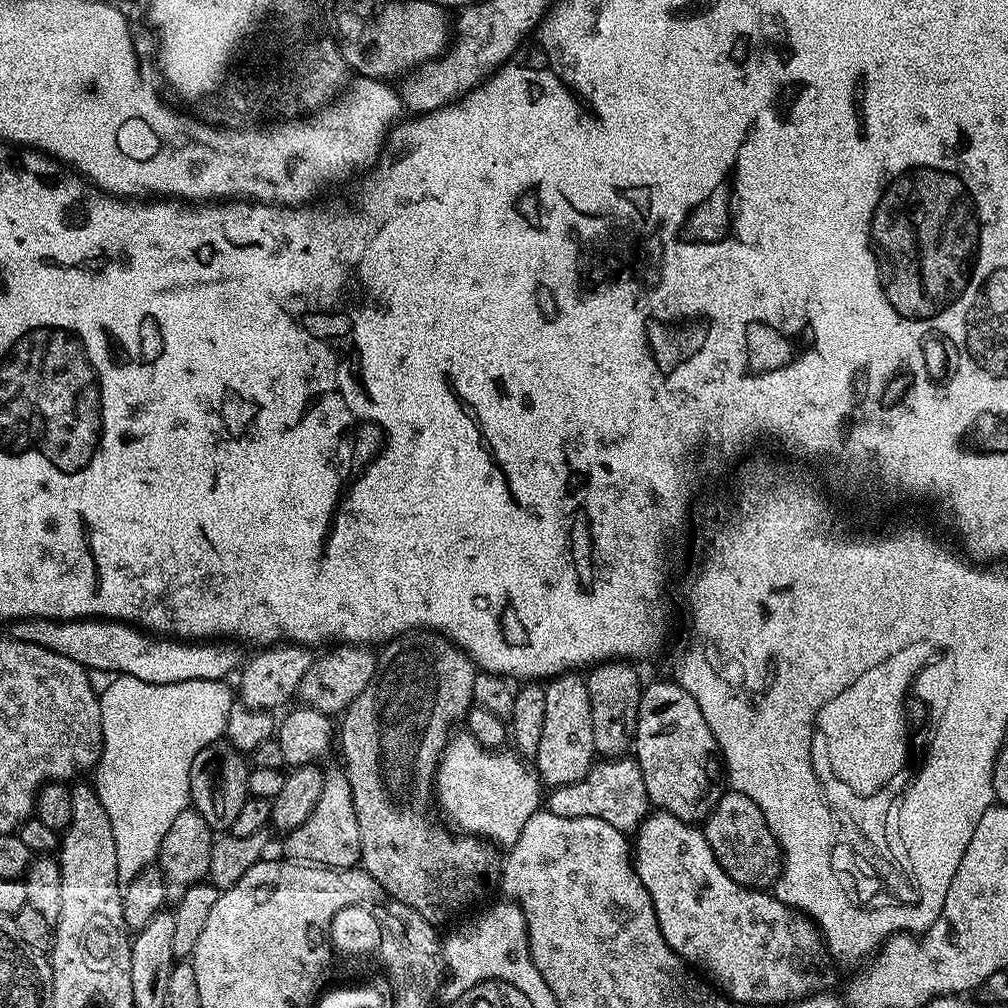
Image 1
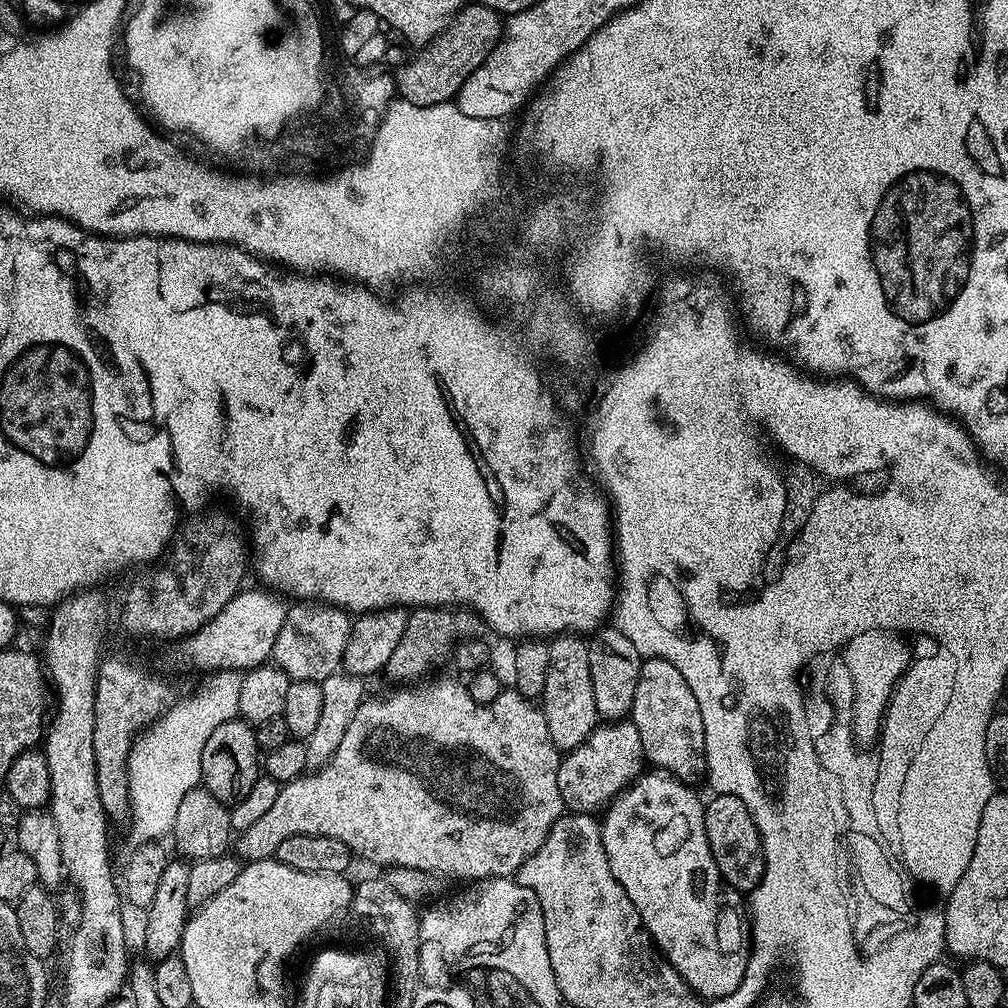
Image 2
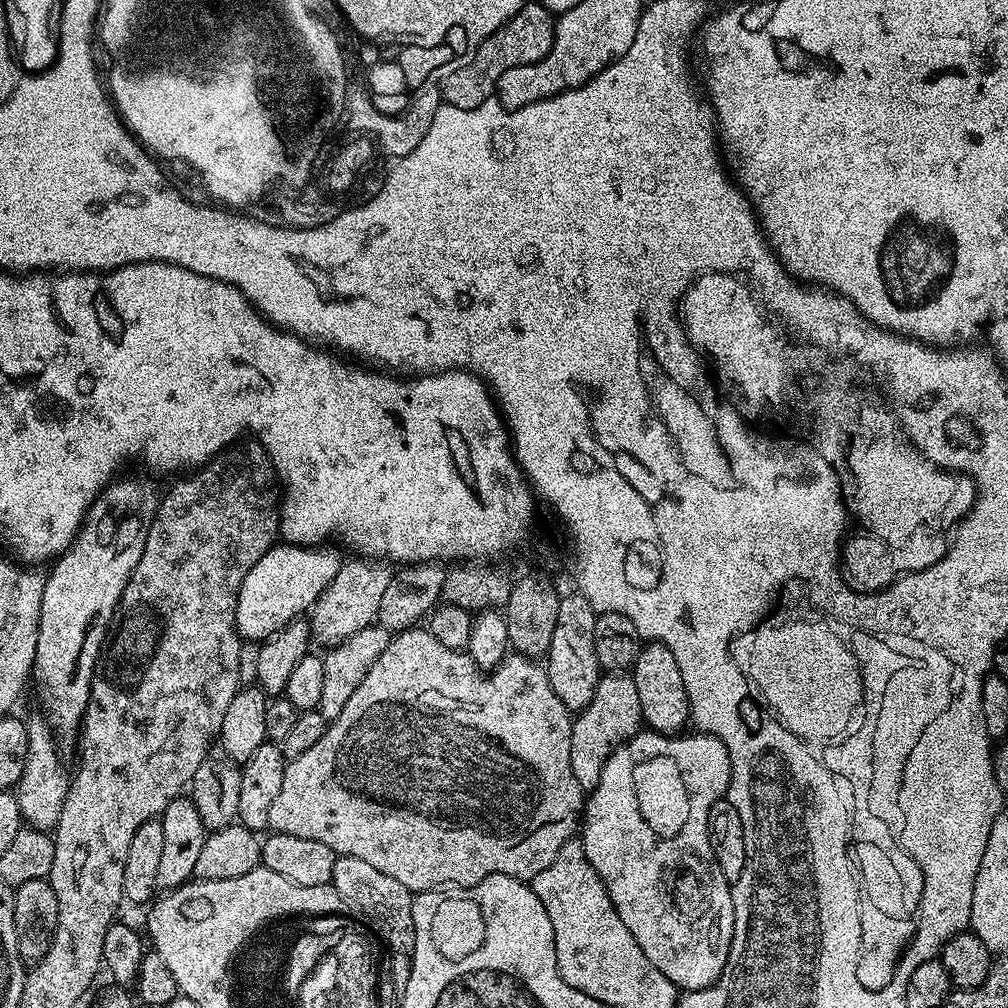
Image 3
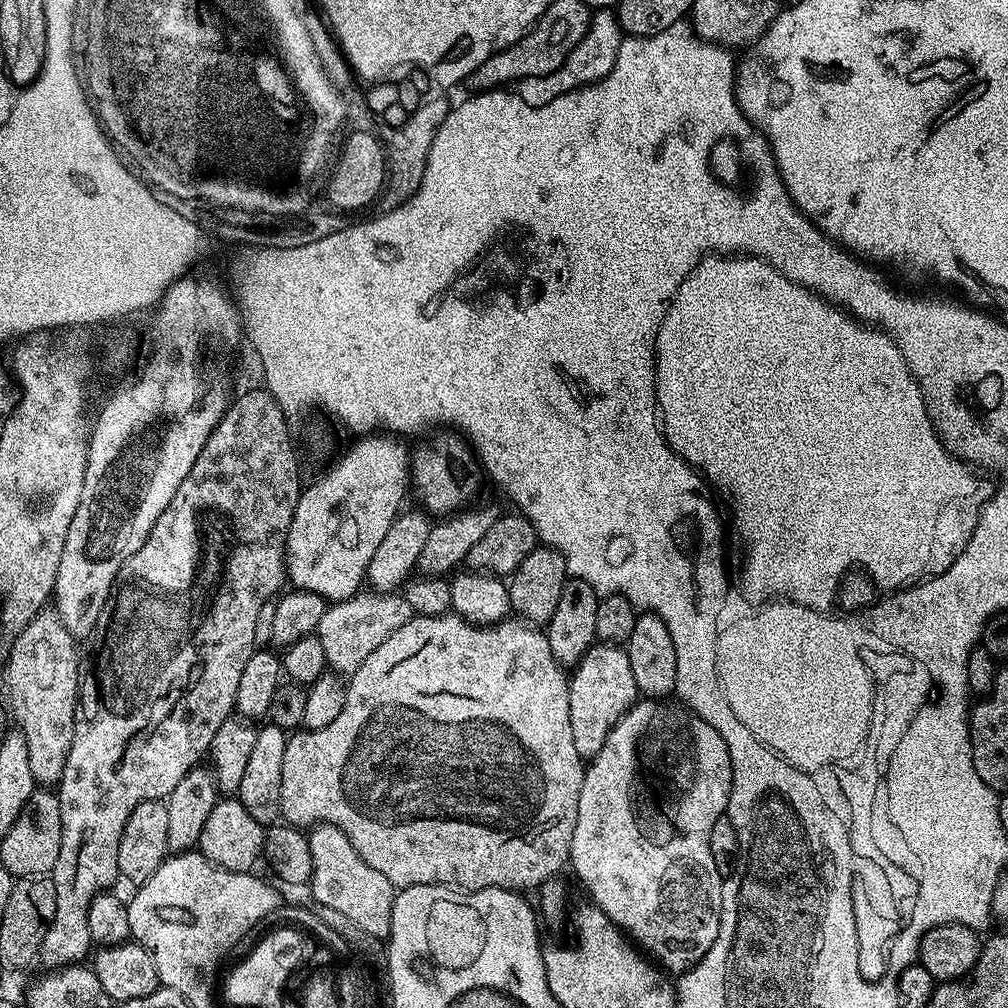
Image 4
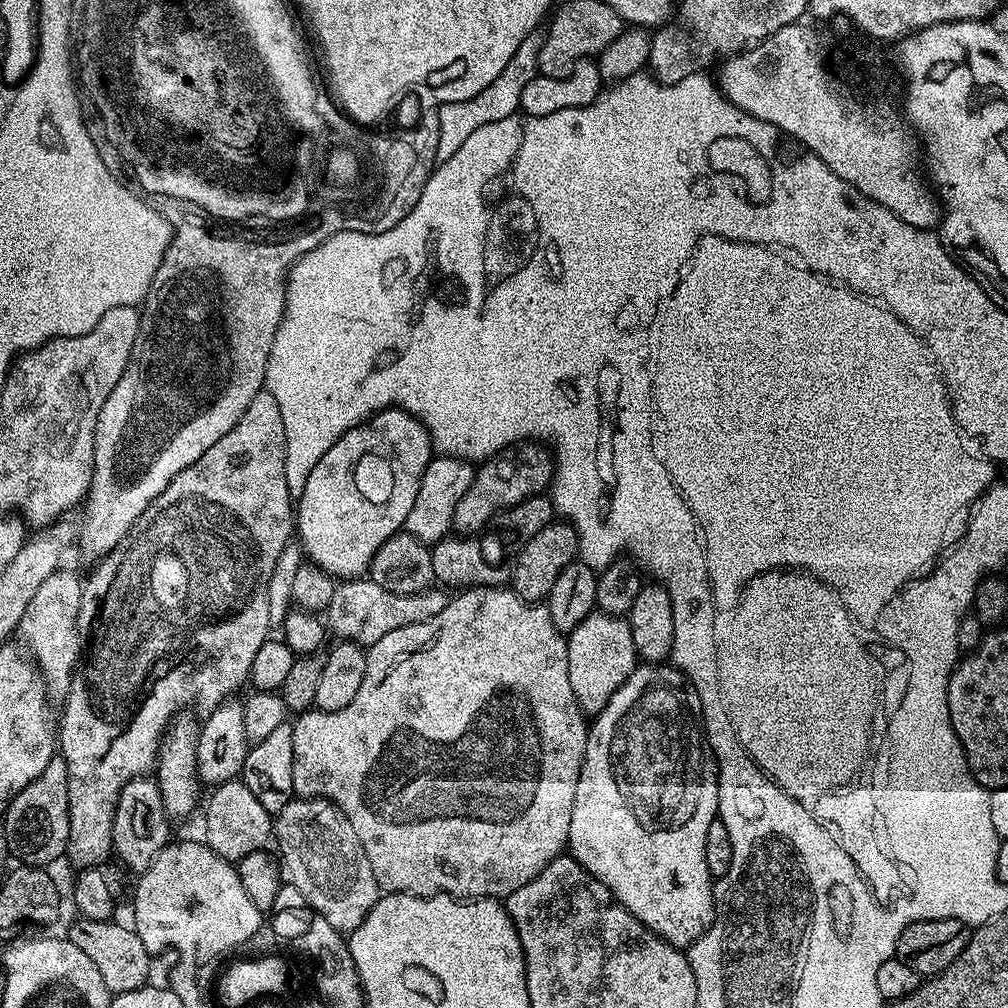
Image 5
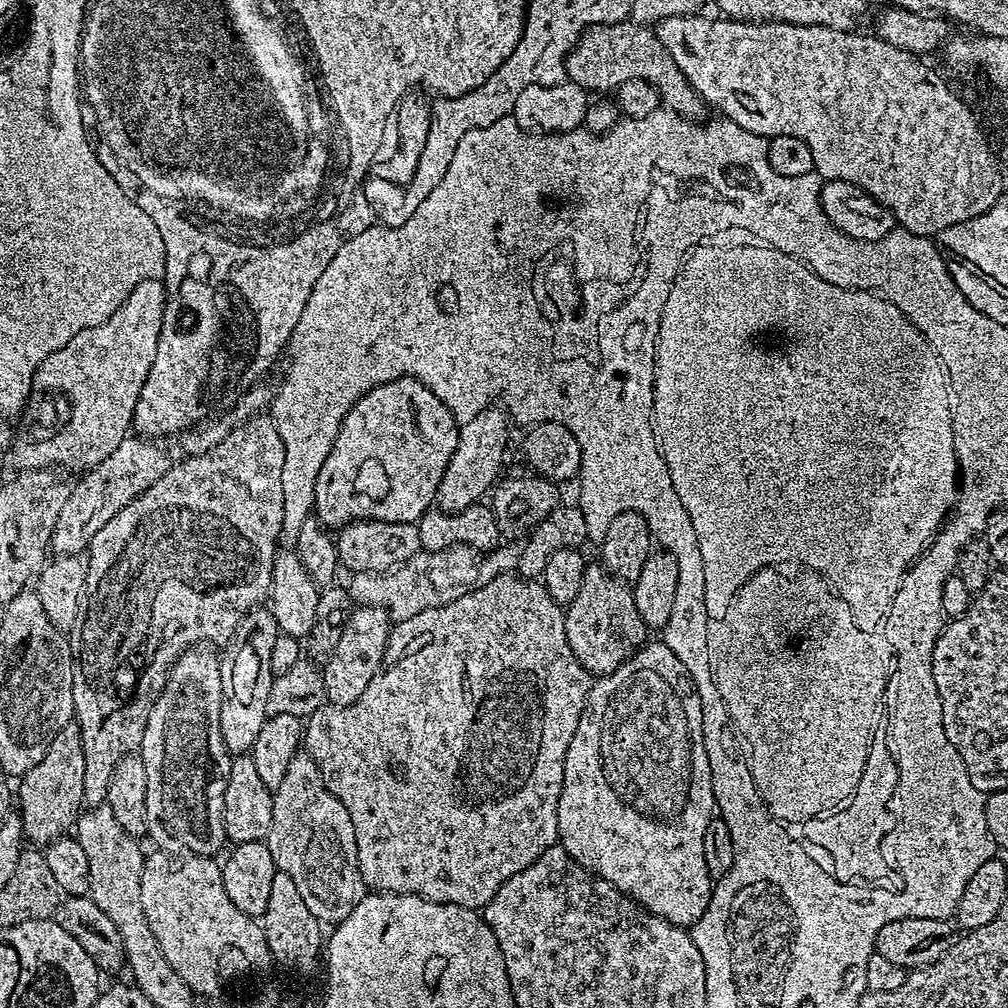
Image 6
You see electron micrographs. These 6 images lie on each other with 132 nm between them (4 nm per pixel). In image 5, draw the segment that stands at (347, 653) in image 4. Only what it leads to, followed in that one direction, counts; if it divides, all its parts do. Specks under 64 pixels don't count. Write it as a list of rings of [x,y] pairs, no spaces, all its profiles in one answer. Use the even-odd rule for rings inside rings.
[[[348,578],[336,585],[334,599],[326,609],[326,624],[331,631],[333,628],[340,635],[337,637],[341,641],[370,646],[378,642],[378,638],[390,634],[390,630],[434,618],[438,610],[448,605],[449,599],[449,593],[440,586],[427,588],[424,592],[394,592],[370,578]]]

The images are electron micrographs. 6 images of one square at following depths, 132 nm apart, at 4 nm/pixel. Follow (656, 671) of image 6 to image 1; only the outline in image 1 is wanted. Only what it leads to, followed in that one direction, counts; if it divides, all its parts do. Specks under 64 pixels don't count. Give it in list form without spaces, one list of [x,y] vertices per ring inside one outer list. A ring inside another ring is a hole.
[[[653,811],[634,833],[634,863],[642,886],[646,886],[646,894],[650,894],[650,902],[654,906],[654,914],[658,918],[658,926],[662,930],[662,938],[666,938],[670,950],[678,953],[684,959],[684,963],[693,969],[705,968],[713,976],[711,979],[719,985],[729,1000],[737,1005],[784,1003],[787,1005],[793,1000],[803,1000],[804,997],[819,993],[823,989],[820,987],[824,984],[824,967],[830,964],[830,956],[826,951],[826,941],[821,936],[816,923],[808,919],[803,912],[787,908],[771,891],[746,888],[744,885],[734,882],[734,878],[730,878],[730,874],[726,874],[726,870],[722,870],[722,866],[718,866],[718,858],[714,858],[714,850],[710,850],[710,842],[706,842],[703,831],[695,823],[678,818],[669,812]]]

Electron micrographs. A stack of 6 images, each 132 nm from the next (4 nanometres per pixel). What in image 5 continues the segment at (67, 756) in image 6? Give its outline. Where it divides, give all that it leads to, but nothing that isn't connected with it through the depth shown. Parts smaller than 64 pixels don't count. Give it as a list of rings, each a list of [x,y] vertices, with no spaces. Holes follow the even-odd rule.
[[[57,754],[46,762],[46,770],[8,803],[3,813],[2,831],[6,834],[8,851],[24,866],[52,866],[68,851],[70,834],[70,802],[68,801],[68,771],[64,757]]]

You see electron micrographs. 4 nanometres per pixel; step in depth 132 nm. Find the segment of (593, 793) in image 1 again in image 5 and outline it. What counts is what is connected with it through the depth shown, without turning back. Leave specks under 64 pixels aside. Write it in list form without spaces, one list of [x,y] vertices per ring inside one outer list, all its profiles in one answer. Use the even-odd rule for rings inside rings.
[[[594,610],[575,630],[567,633],[566,639],[574,698],[578,698],[578,706],[585,714],[600,712],[638,667],[634,634],[625,617]]]

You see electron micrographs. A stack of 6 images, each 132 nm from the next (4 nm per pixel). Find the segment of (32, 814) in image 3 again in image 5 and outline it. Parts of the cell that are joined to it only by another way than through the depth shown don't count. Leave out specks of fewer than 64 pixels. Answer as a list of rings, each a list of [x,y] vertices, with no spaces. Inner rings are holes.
[[[61,570],[50,574],[34,598],[30,598],[30,606],[26,606],[26,614],[22,614],[18,636],[26,645],[35,665],[40,670],[44,686],[53,701],[63,701],[72,685],[72,676],[80,659],[80,635],[78,634],[78,610],[82,602],[84,586],[81,577]]]

